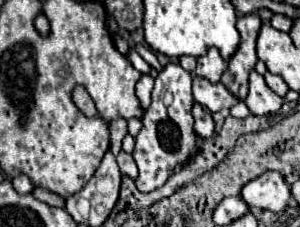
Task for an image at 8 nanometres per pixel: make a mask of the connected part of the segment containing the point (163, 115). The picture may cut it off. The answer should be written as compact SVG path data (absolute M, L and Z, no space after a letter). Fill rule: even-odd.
M167 64L163 68L163 72L159 72L155 78L151 106L145 110L145 114L141 118L143 128L135 136L133 158L139 168L139 176L137 176L135 184L141 192L153 192L159 186L163 186L167 182L167 178L175 172L175 168L185 166L191 160L191 156L197 152L199 136L193 130L191 104L193 104L191 74L187 70L183 70L179 64ZM165 90L173 94L173 102L167 108L163 106Z

